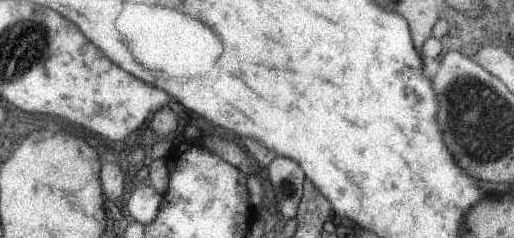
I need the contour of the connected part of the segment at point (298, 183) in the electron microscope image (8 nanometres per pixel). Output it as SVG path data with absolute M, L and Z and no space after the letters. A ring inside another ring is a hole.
M275 156L267 166L267 173L281 213L287 219L295 219L304 195L304 181L307 179L304 170L293 159Z

